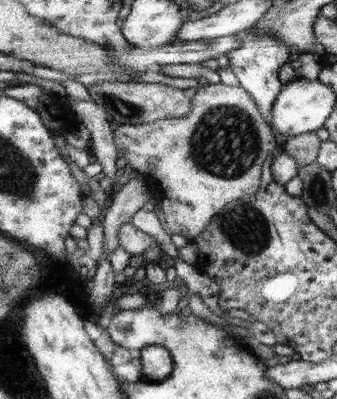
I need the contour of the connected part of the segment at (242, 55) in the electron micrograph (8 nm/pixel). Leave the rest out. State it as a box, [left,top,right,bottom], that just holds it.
[224,32,296,122]

